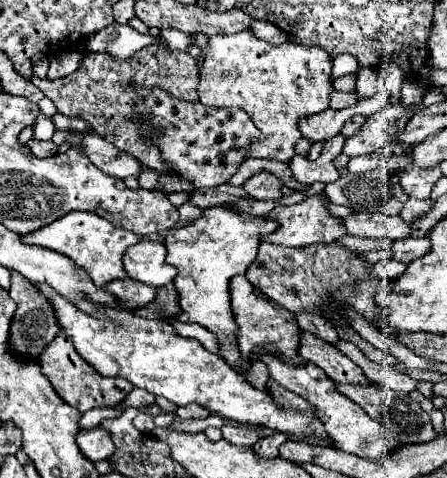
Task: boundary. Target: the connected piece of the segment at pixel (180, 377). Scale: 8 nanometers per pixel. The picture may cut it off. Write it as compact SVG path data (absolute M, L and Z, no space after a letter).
M49 285L33 287L51 303L59 321L59 329L69 333L77 353L101 375L125 377L135 387L147 389L153 395L161 395L179 407L197 403L221 417L229 417L241 423L265 425L287 435L317 435L319 439L327 437L321 421L313 419L309 413L289 413L279 409L267 391L253 389L241 373L233 371L215 353L209 353L197 339L177 337L165 319L141 319L125 309L109 309L103 321L89 317L89 313L83 313L75 303L53 293Z

